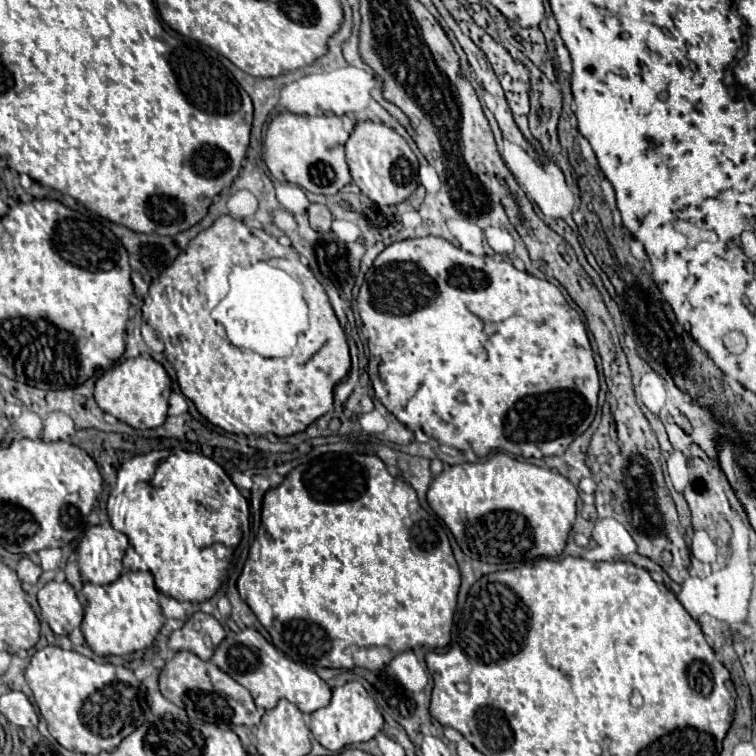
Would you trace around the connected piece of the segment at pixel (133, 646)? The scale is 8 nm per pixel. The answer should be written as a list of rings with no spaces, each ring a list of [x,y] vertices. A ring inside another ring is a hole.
[[[125,570],[115,582],[107,586],[85,582],[83,590],[79,592],[79,602],[85,608],[81,630],[89,648],[97,656],[123,656],[145,650],[153,644],[157,632],[165,622],[159,606],[159,592],[155,588],[151,572]]]

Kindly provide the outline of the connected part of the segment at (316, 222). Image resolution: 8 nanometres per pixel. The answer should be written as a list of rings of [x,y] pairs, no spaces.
[[[311,204],[307,212],[309,212],[309,222],[311,222],[313,230],[317,230],[317,232],[329,232],[331,230],[333,214],[329,212],[327,206],[323,206],[323,204]]]

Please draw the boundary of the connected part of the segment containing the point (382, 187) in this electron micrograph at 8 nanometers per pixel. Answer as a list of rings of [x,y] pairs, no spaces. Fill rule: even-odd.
[[[357,122],[345,144],[345,152],[353,182],[377,204],[399,204],[407,200],[409,194],[419,186],[415,152],[409,148],[403,136],[385,124]]]

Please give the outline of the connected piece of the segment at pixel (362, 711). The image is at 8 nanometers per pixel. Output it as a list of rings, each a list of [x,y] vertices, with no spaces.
[[[347,682],[345,686],[332,688],[333,698],[325,708],[315,710],[309,716],[309,728],[315,736],[315,740],[333,752],[339,752],[345,746],[367,742],[377,736],[377,732],[383,728],[383,716],[375,704],[375,700],[367,694],[361,682]]]

